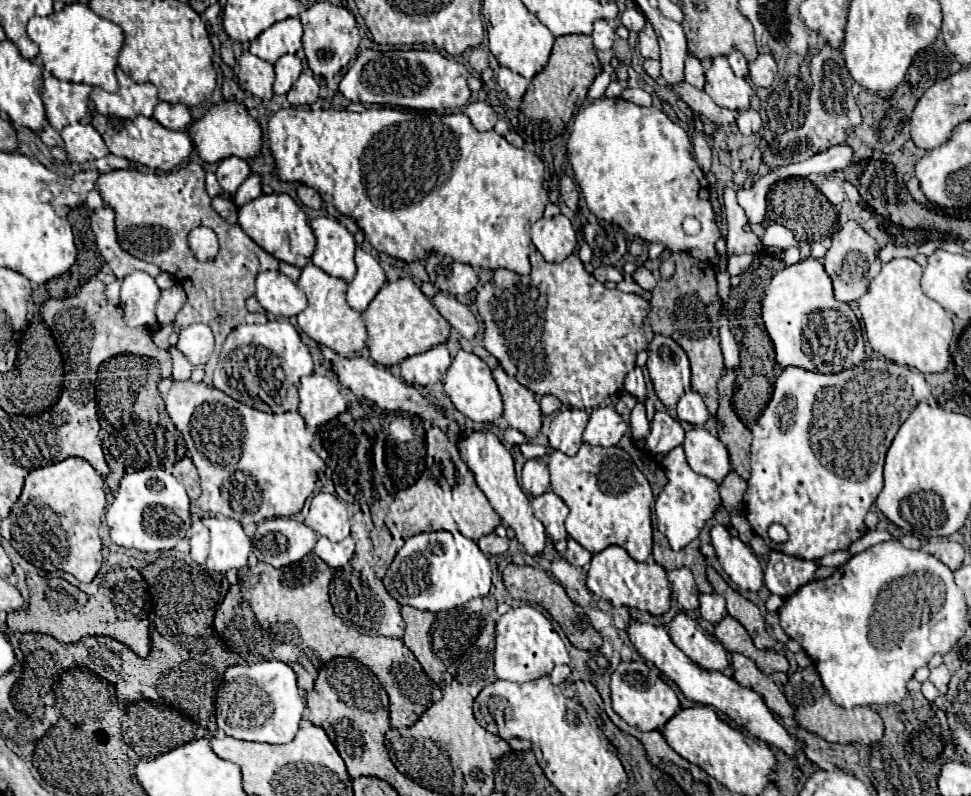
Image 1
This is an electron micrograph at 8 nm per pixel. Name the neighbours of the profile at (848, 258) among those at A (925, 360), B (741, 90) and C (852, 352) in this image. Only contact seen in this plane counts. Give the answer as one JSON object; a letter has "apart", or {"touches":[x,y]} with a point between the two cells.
{"A":{"touches":[864,292]},"B":"apart","C":{"touches":[832,285]}}

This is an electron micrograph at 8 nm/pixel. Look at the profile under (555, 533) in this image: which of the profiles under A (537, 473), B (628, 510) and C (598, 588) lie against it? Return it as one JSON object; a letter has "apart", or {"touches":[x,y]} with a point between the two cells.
{"A":{"touches":[542,493]},"B":{"touches":[566,507]},"C":"apart"}

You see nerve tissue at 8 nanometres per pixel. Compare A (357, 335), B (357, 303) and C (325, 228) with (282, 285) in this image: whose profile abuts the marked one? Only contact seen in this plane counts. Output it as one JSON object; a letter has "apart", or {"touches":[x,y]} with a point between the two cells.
{"A":{"touches":[306,297]},"B":"apart","C":"apart"}

